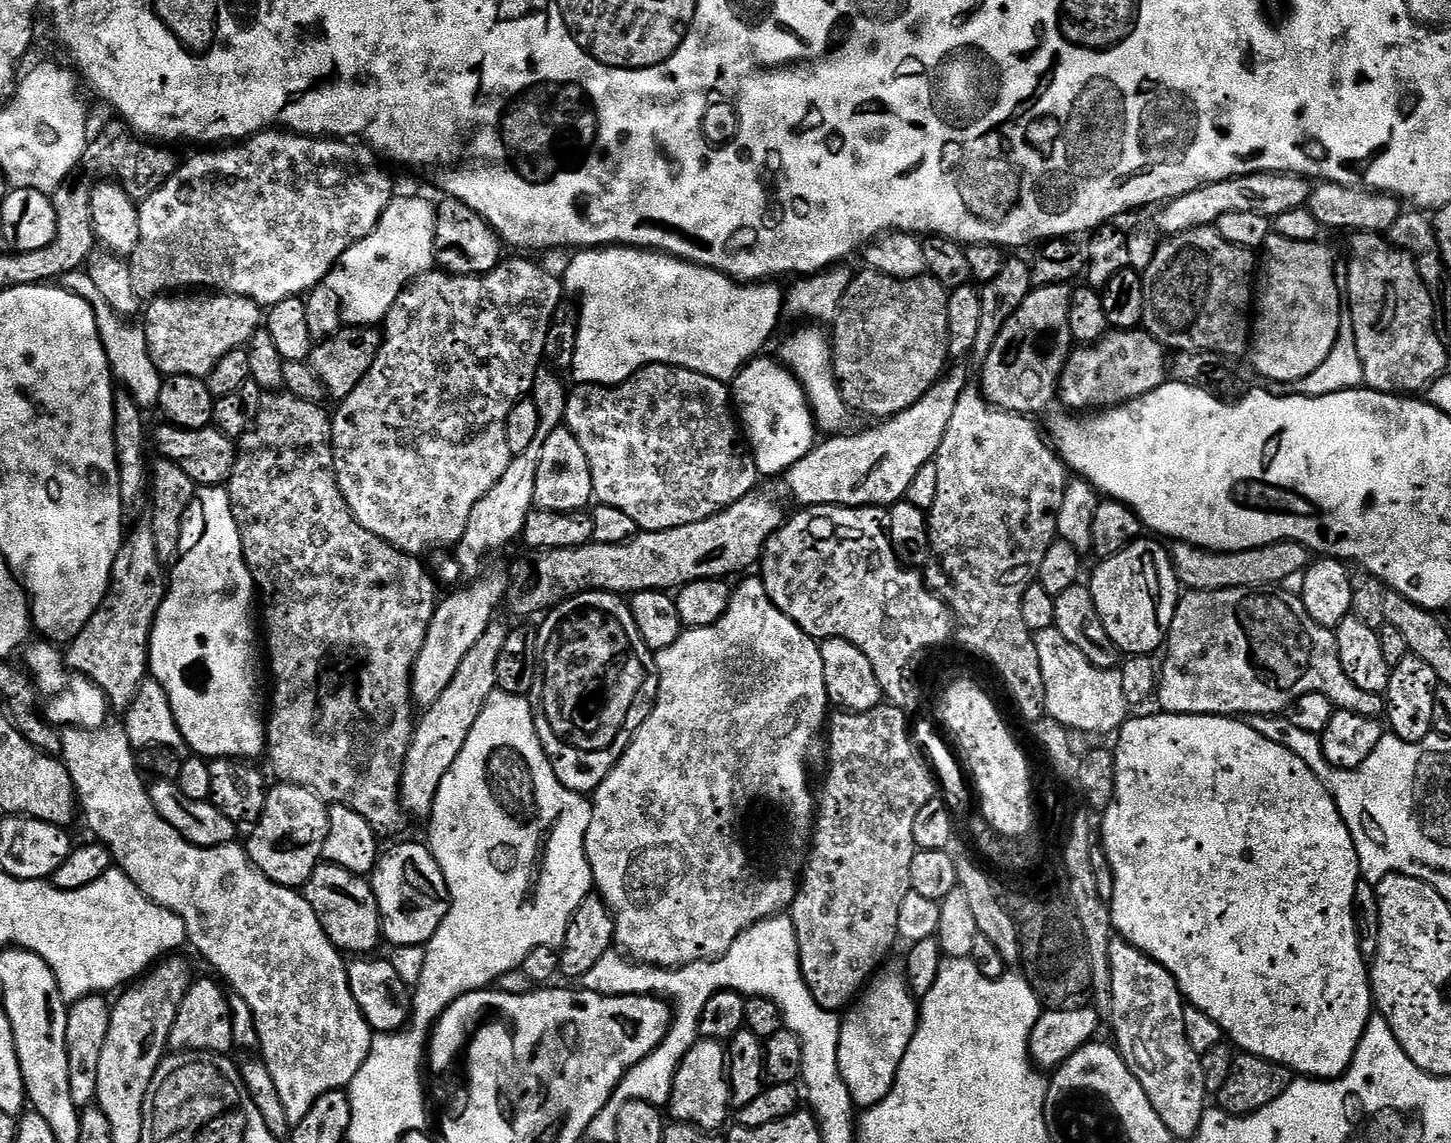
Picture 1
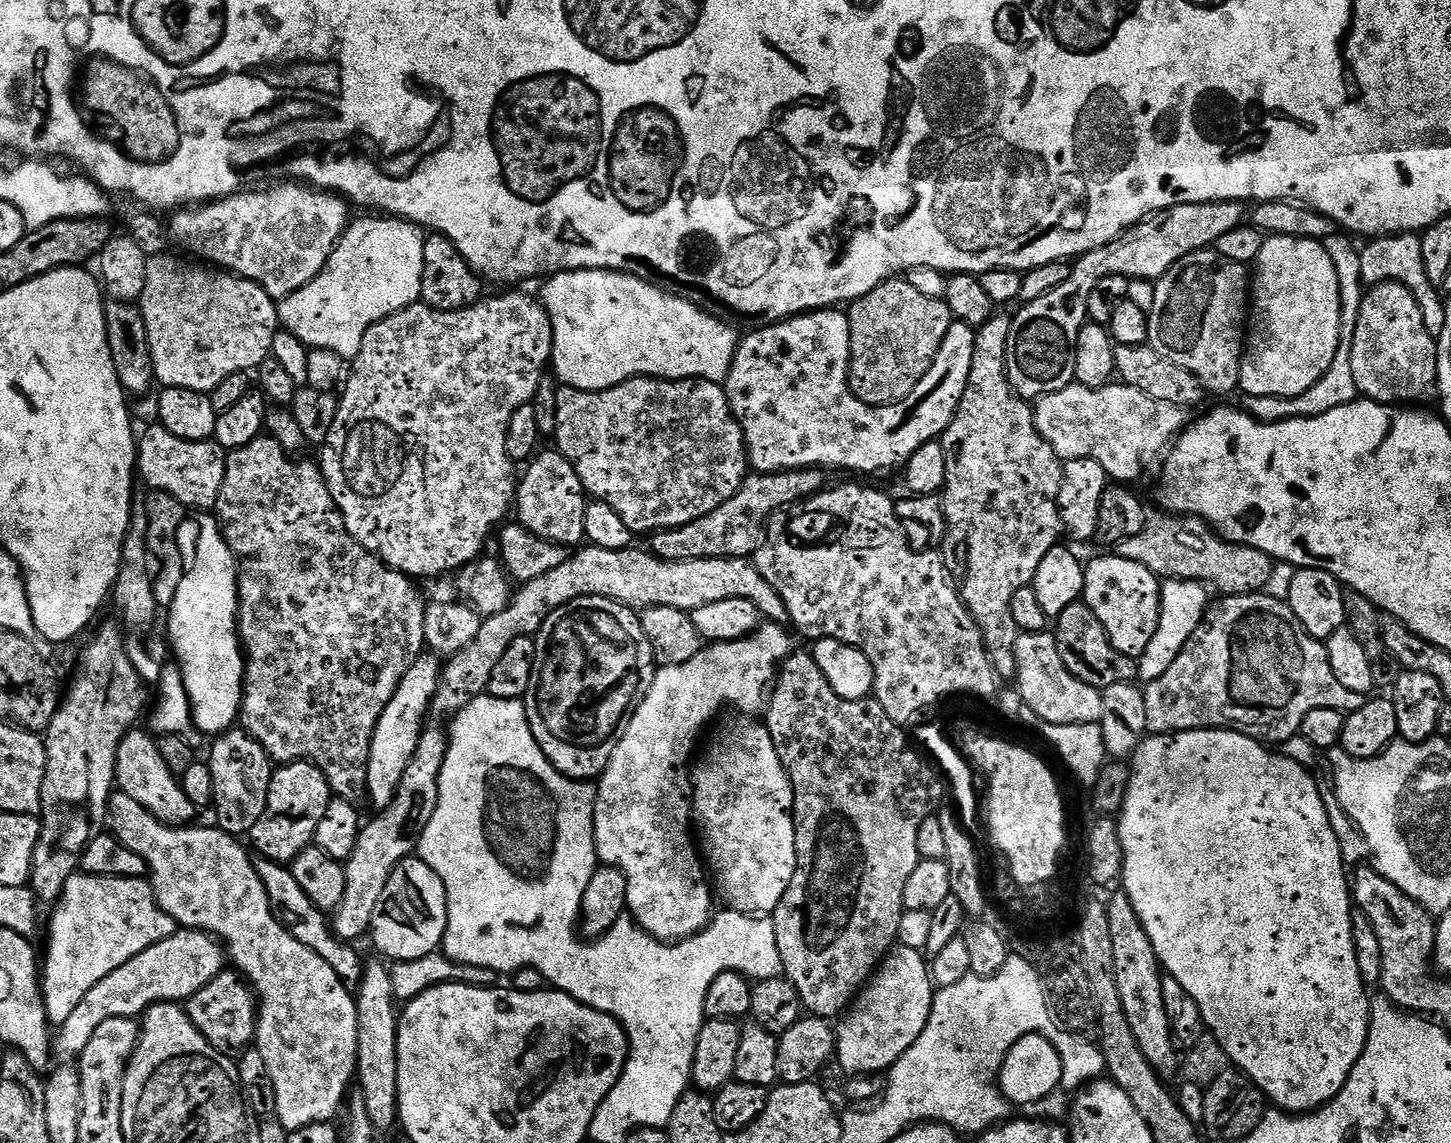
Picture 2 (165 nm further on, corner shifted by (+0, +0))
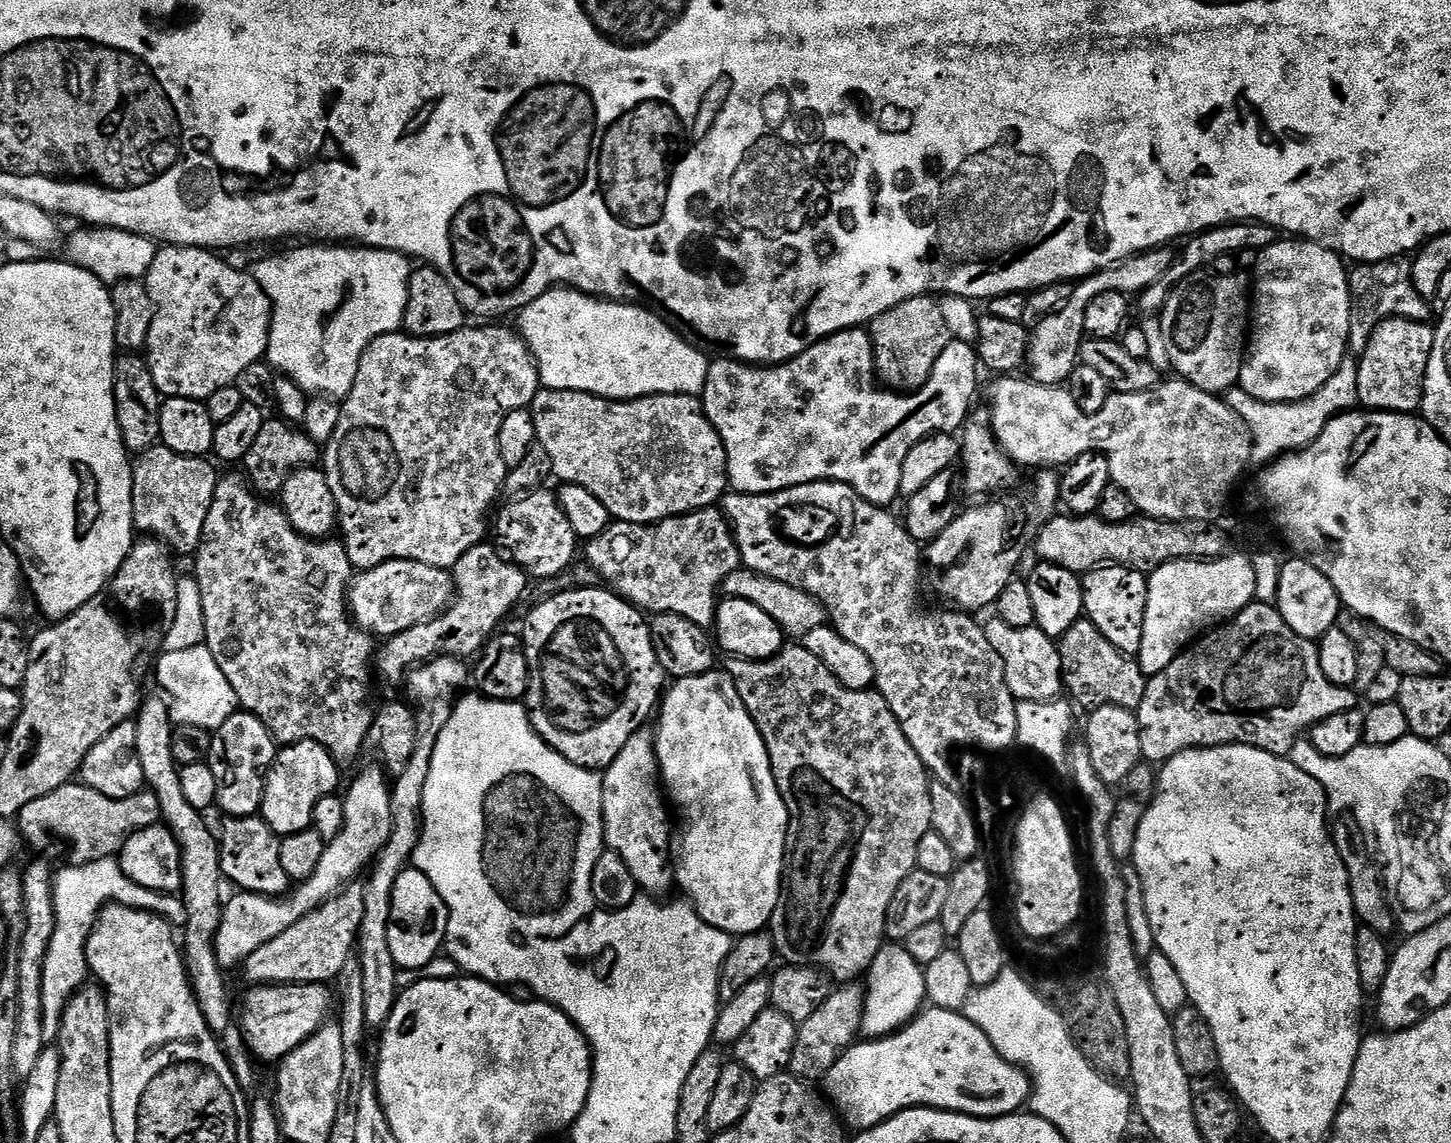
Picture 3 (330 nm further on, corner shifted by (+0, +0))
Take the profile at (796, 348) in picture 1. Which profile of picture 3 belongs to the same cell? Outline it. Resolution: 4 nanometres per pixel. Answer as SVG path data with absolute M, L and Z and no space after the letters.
M861 326L817 340L814 346L784 364L757 366L731 358L713 359L708 365L702 399L706 418L710 418L724 443L731 491L764 496L783 488L831 480L850 485L866 502L892 506L900 496L902 462L906 462L906 454L910 454L922 438L937 432L955 433L963 429L969 419L974 408L972 399L976 396L978 357L973 345L953 338L946 350L942 350L930 378L911 394L876 388L875 358L869 329Z

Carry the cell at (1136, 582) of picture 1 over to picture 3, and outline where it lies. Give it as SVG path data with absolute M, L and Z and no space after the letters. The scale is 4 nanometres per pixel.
M1105 566L1095 568L1092 572L1087 573L1082 580L1084 586L1084 611L1087 619L1094 622L1094 626L1098 626L1098 630L1102 630L1102 634L1106 634L1106 638L1110 638L1110 642L1114 642L1114 646L1118 646L1118 650L1129 654L1139 653L1142 646L1142 636L1144 634L1144 615L1146 614L1146 606L1148 605L1148 576L1143 572L1137 572L1135 568L1125 568L1123 566Z

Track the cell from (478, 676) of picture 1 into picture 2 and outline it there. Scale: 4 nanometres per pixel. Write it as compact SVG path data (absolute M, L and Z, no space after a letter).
M429 727L420 735L418 746L396 796L387 808L360 830L360 838L350 859L344 864L346 894L334 913L334 931L345 942L356 942L359 936L367 937L372 927L374 910L378 910L378 898L390 882L390 874L417 851L420 835L426 830L434 810L438 806L438 782L442 774L442 762L446 762L449 733L440 728Z

